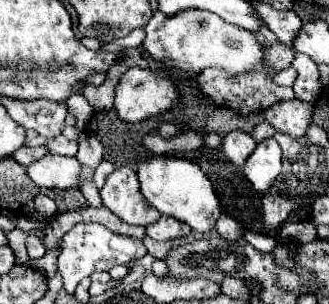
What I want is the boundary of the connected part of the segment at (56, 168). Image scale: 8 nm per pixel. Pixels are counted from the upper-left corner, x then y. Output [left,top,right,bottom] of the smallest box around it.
[27,153,81,189]

